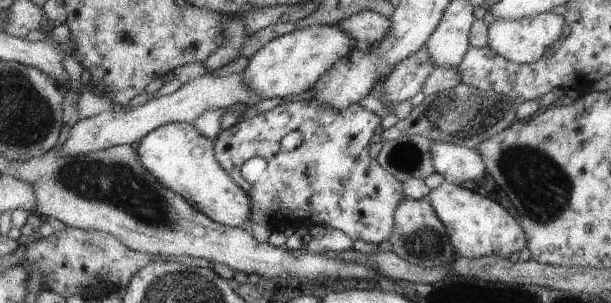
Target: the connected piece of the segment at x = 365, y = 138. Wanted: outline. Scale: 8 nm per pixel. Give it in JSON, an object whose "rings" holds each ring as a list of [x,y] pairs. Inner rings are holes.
{"rings":[[[315,99],[282,102],[268,111],[251,116],[251,119],[236,122],[229,129],[221,130],[213,139],[214,153],[216,161],[232,181],[250,195],[250,223],[267,226],[270,230],[296,223],[323,225],[345,233],[353,242],[361,240],[377,246],[390,237],[394,227],[394,213],[405,199],[403,183],[381,165],[377,165],[378,162],[367,153],[369,137],[374,135],[373,129],[378,125],[379,117],[357,103],[341,112],[335,112],[317,103]],[[293,130],[301,134],[301,143],[293,151],[281,151],[280,140]],[[256,156],[263,157],[267,167],[258,181],[247,183],[240,175],[240,168],[249,157]]]}

